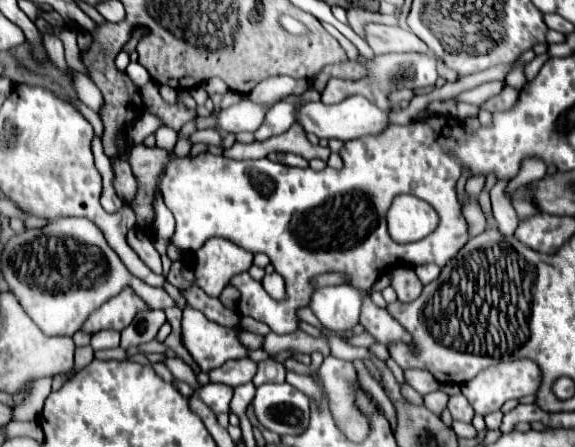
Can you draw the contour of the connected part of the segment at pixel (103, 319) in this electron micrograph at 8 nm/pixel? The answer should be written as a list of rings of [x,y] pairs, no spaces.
[[[130,288],[122,290],[118,296],[114,296],[112,300],[108,300],[106,304],[102,304],[96,312],[92,312],[92,316],[84,322],[84,332],[100,332],[100,330],[124,330],[138,312],[148,310],[148,304],[136,296],[136,292],[132,292]]]

